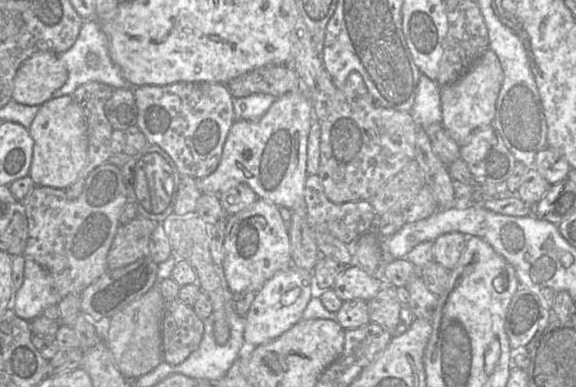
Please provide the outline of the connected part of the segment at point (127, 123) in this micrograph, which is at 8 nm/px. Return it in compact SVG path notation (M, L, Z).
M115 88L104 109L113 129L124 131L137 123L138 109L133 89Z

